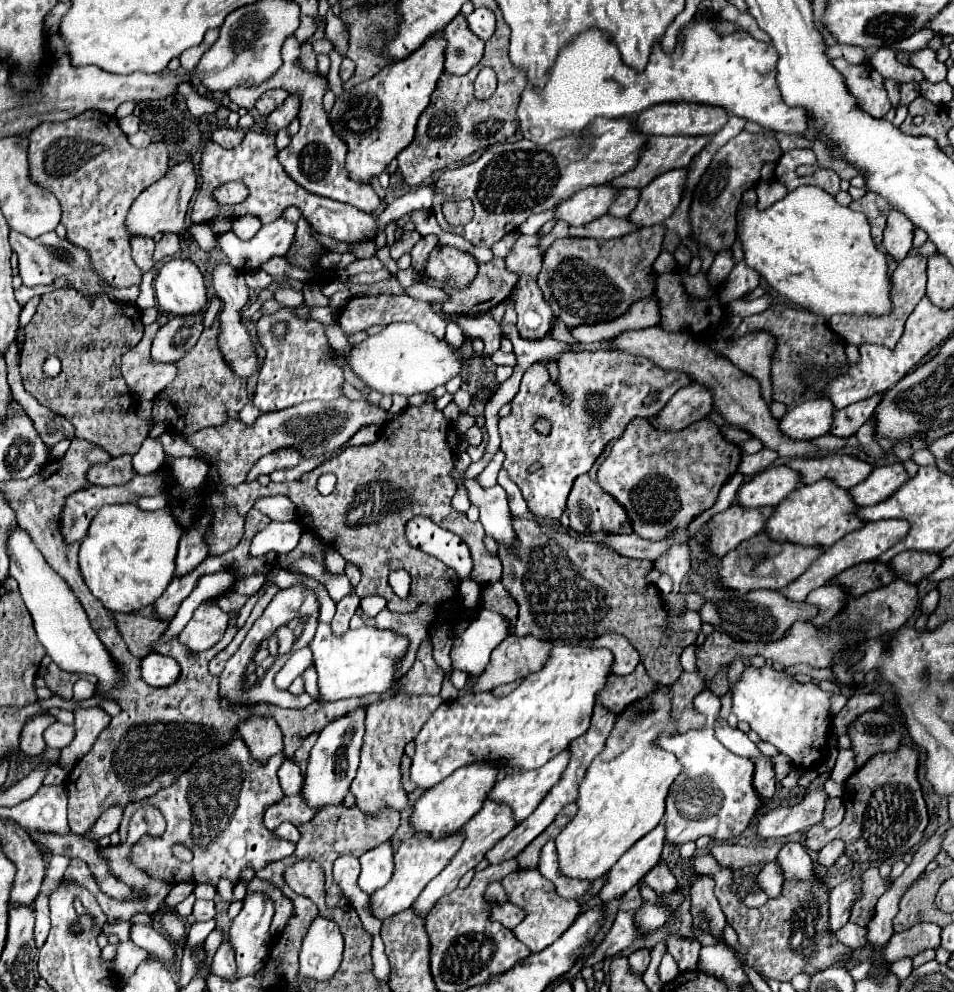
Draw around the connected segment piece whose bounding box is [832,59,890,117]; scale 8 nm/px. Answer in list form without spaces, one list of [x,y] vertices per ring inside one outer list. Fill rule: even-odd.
[[[834,59],[832,65],[844,75],[848,91],[856,97],[858,105],[874,117],[884,117],[890,111],[890,99],[884,89],[884,79],[870,79],[870,69],[856,67],[844,59]]]

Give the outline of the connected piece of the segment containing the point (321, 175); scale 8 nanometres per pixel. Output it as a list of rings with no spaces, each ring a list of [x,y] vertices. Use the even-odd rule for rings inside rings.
[[[288,37],[286,43],[282,45],[282,67],[278,69],[278,73],[274,77],[270,77],[266,83],[258,85],[258,87],[236,87],[234,91],[228,91],[232,103],[236,107],[246,107],[246,109],[254,109],[256,101],[270,89],[286,89],[288,93],[296,93],[300,97],[300,131],[298,135],[292,137],[290,145],[286,149],[282,149],[278,153],[278,161],[284,167],[284,171],[306,191],[314,193],[314,195],[322,195],[334,201],[342,201],[342,203],[350,203],[362,211],[376,211],[380,207],[380,197],[374,193],[374,189],[370,187],[370,183],[352,179],[346,171],[346,153],[348,147],[346,143],[336,135],[336,131],[332,129],[330,117],[322,107],[322,97],[324,93],[330,89],[328,77],[318,75],[318,73],[308,73],[298,65],[300,59],[300,43],[296,41],[296,37]]]

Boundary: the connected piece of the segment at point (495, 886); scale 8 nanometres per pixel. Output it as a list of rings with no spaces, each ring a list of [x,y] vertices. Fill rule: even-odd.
[[[499,881],[492,882],[488,885],[485,898],[486,900],[496,899],[500,903],[508,901],[508,895]]]

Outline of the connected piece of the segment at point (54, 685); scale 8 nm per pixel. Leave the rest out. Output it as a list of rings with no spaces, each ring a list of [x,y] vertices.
[[[50,663],[48,665],[48,673],[46,673],[46,687],[54,693],[54,695],[58,695],[58,697],[62,697],[62,699],[72,699],[72,685],[80,679],[80,677],[84,677],[84,675],[76,675],[76,673],[66,673],[66,671],[62,671],[62,669],[58,669],[58,665],[56,663]]]

